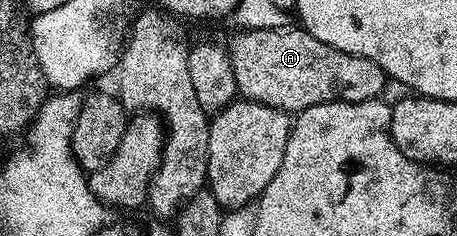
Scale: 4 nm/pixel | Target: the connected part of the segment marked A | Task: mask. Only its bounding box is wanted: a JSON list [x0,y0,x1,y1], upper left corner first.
[228,25,388,113]

